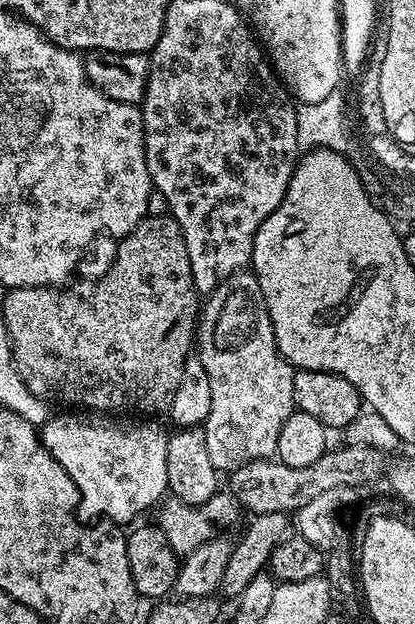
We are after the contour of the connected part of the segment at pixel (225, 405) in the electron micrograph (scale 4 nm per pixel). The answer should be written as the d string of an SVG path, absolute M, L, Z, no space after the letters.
M244 270L234 272L221 286L217 286L212 291L201 306L201 315L197 325L197 355L201 358L201 366L205 366L205 374L209 374L209 386L213 389L213 406L209 406L209 418L207 423L202 425L205 434L205 442L209 446L209 459L220 474L230 474L236 468L245 466L254 460L266 460L275 456L277 438L281 438L281 426L285 426L285 418L289 418L291 413L296 411L295 399L293 398L293 378L296 369L292 368L289 361L283 359L279 353L279 347L273 334L273 322L269 318L269 310L265 306L265 298L261 294L261 286L257 282L254 271Z

